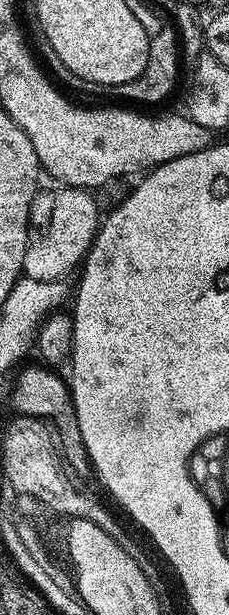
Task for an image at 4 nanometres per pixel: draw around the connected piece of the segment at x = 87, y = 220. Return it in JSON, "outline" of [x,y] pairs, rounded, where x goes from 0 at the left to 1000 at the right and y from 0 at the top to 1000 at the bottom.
{"outline":[[[271,304],[236,319],[197,380],[131,385],[118,393],[100,446],[140,459],[258,459],[349,434],[419,384],[441,359],[432,338],[367,304]]]}

